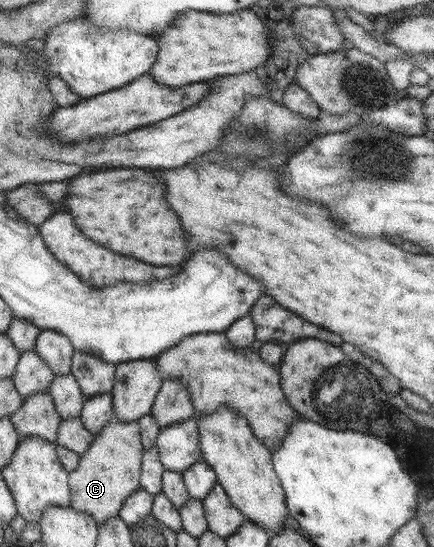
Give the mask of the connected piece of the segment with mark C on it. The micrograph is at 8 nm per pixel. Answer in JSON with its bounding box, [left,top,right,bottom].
[70,420,146,526]

